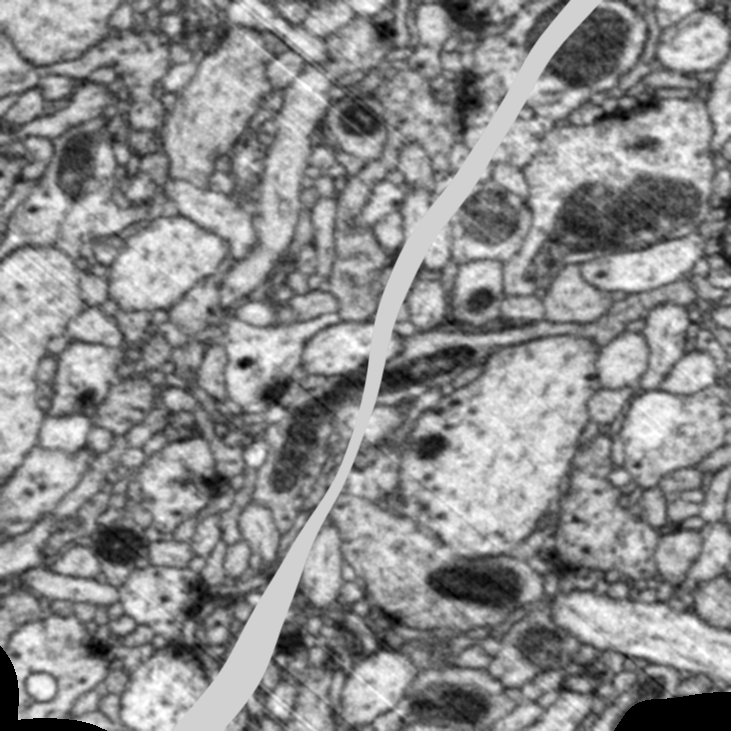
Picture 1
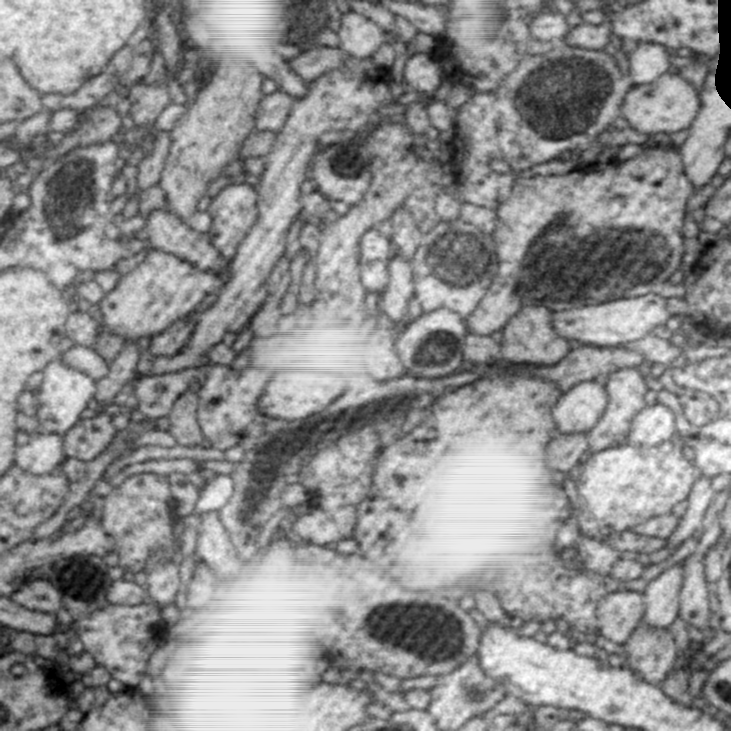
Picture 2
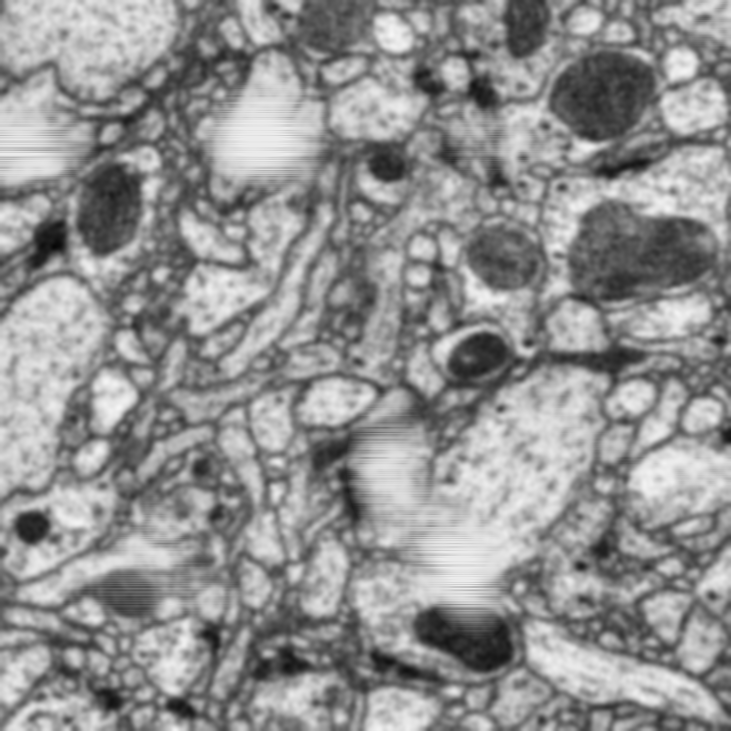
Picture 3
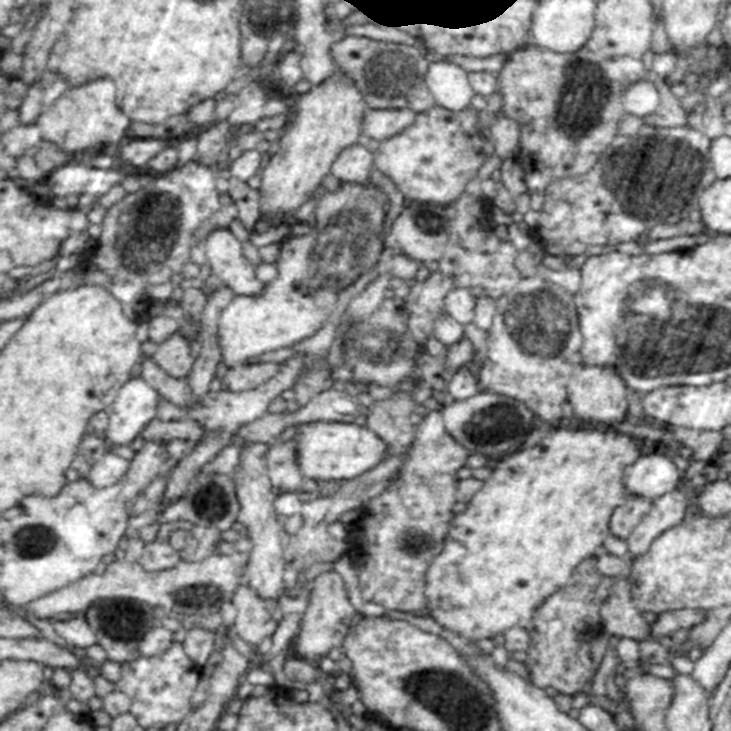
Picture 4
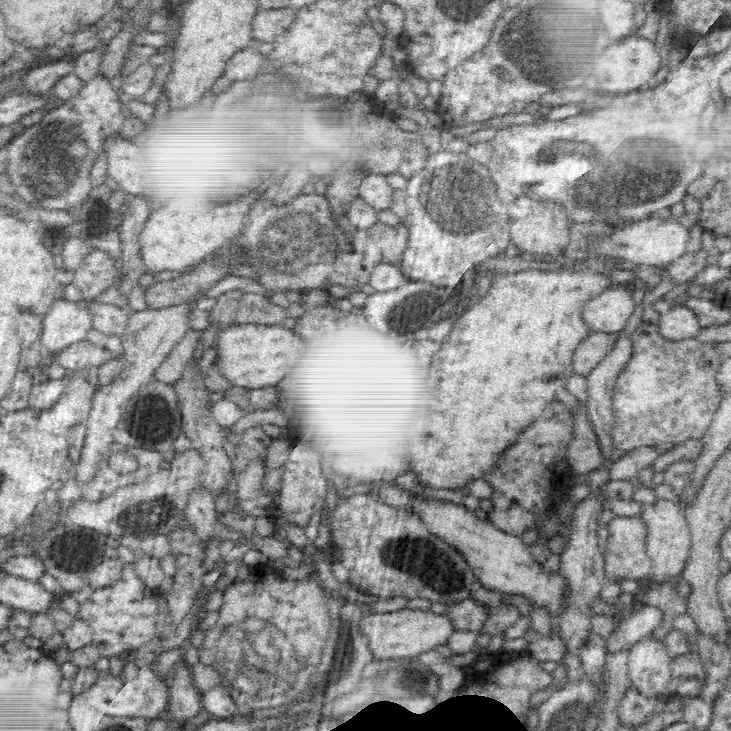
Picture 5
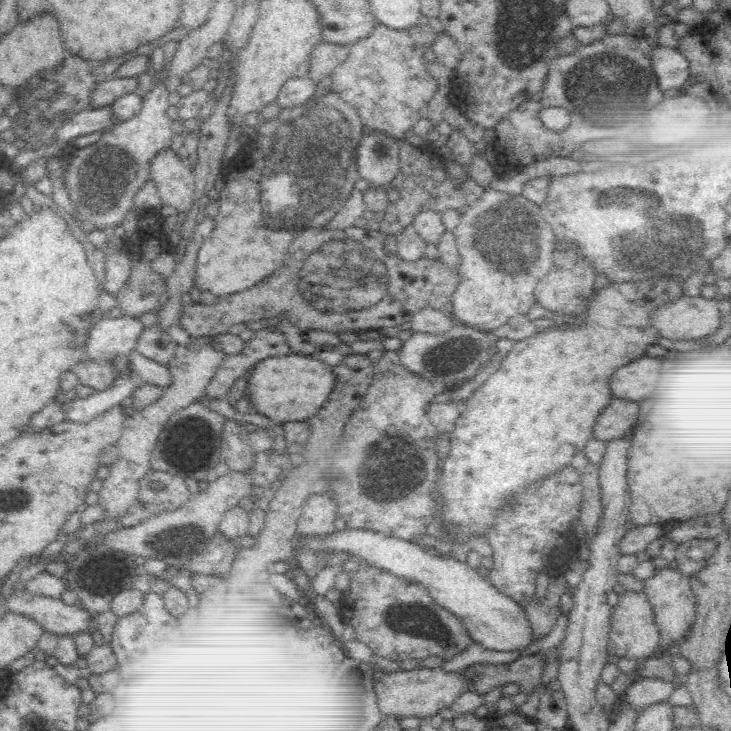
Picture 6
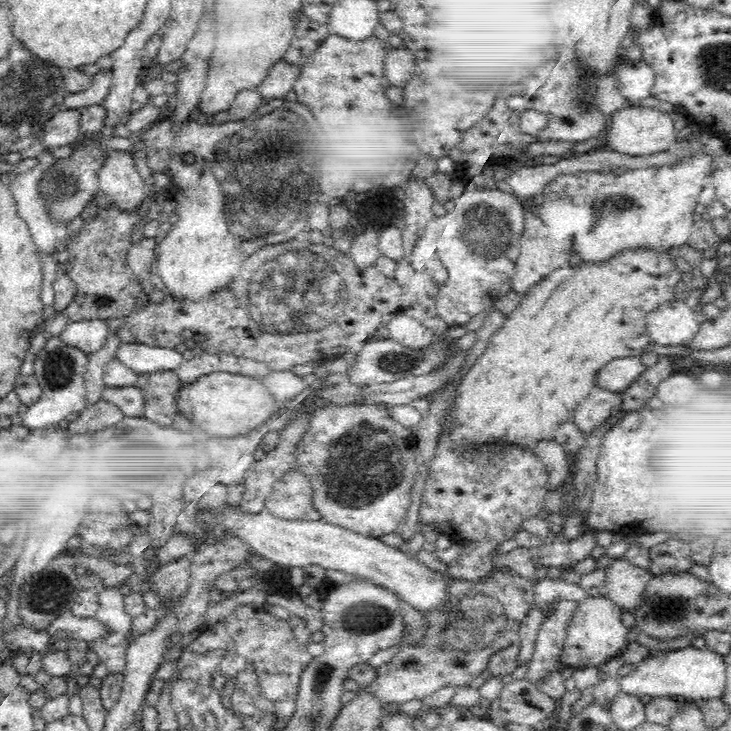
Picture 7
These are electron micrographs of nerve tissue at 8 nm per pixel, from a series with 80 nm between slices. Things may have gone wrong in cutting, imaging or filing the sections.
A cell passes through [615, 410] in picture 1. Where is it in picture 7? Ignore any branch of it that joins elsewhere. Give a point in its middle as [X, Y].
[601, 405]

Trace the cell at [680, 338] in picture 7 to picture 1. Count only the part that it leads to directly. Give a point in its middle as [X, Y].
[666, 263]

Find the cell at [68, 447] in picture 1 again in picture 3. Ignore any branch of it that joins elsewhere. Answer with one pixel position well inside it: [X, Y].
[92, 456]

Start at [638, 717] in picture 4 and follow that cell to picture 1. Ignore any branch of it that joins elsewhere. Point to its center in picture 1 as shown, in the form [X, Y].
[677, 552]

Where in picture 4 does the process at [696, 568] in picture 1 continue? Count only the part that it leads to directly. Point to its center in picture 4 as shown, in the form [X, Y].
[709, 671]

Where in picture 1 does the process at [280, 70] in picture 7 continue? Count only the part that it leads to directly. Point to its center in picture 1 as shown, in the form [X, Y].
[322, 20]

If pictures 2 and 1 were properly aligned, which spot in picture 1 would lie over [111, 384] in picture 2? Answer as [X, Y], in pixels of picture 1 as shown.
[135, 350]

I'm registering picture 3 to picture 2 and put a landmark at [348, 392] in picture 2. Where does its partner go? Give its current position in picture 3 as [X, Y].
[394, 397]

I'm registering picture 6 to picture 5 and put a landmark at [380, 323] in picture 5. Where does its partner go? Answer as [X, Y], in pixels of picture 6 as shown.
[421, 360]

